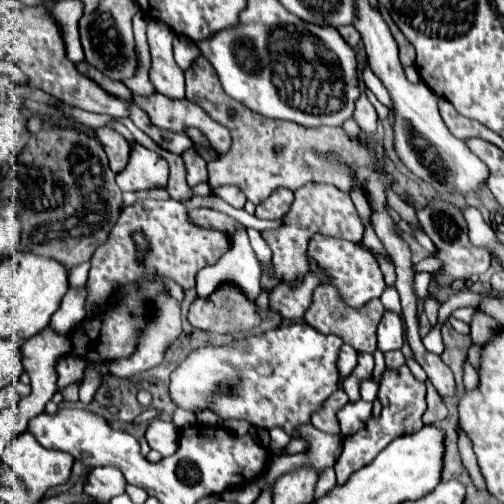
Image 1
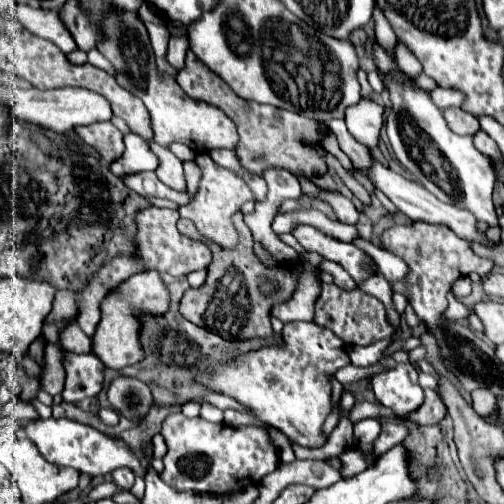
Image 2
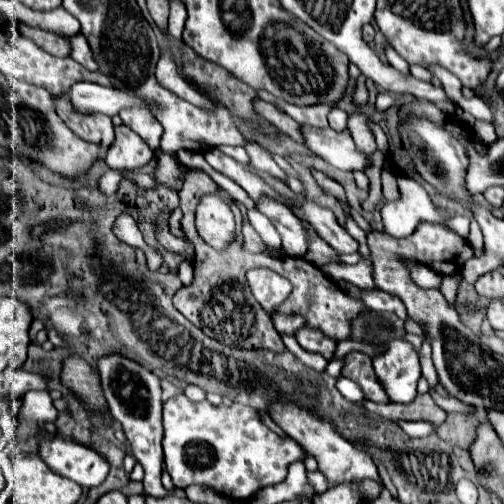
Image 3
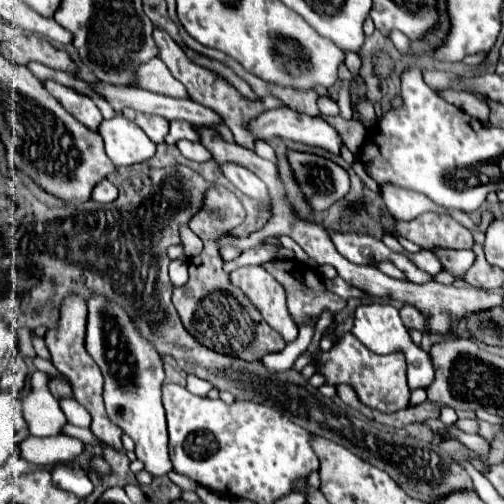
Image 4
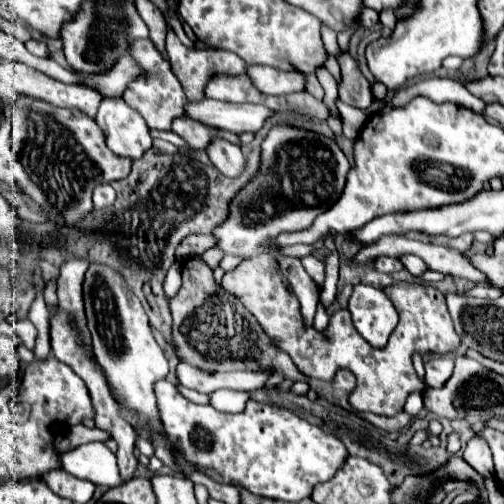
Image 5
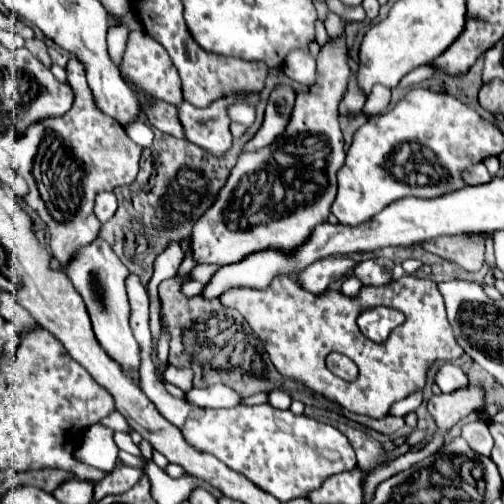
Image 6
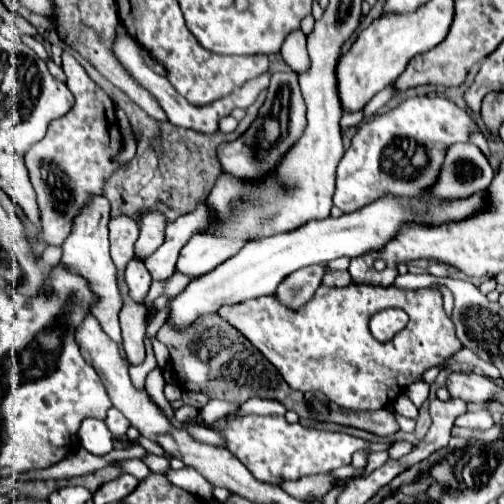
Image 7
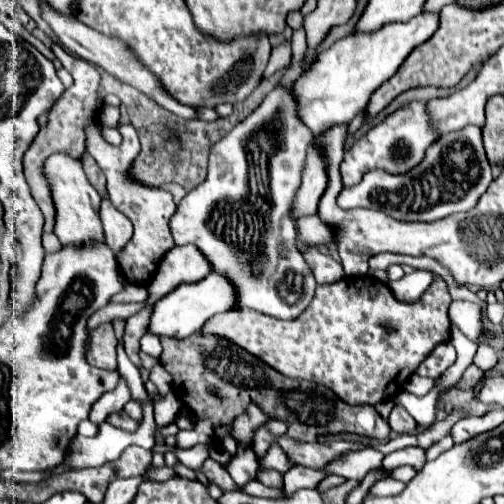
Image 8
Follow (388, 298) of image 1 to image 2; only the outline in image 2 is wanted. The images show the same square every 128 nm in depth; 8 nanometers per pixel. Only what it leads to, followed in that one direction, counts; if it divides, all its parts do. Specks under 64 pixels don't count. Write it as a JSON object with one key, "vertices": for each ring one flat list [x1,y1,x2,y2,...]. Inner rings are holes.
{"vertices":[[364,242,362,248,364,248,366,252,372,252,372,256,376,258,376,262,378,262,378,266,380,266,380,270,382,270,382,274,384,274,384,278,386,278,388,282,394,282,394,280,400,280,400,278,406,276,408,268,406,268,406,264,404,264,398,256,386,252,384,248,380,248,380,246,374,244,374,242]]}

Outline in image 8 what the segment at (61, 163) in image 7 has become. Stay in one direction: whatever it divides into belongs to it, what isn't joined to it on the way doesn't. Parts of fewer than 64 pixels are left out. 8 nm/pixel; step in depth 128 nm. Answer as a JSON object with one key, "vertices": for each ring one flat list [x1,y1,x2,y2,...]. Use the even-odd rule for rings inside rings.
{"vertices":[[52,44,52,52,54,56,62,62,62,66,72,74,74,84,60,96,60,100,54,104,54,108,50,110,50,120,46,124,46,128,42,128,38,132,38,136,34,138,34,142,30,144,30,148,24,154,24,176,26,182,30,186,32,198,36,200,36,204,40,206,42,214,44,214,44,230,50,232,52,224,54,224,54,208,52,208,52,200,48,196,48,186,44,184,44,180,40,178,40,162,50,156,50,152,68,152,70,156,82,156,86,150,86,134,84,134,84,126,98,116,98,106,96,106,96,92,98,92,98,82,100,82,100,74,96,72,96,68,92,64,88,64,86,60,68,54,60,44]]}

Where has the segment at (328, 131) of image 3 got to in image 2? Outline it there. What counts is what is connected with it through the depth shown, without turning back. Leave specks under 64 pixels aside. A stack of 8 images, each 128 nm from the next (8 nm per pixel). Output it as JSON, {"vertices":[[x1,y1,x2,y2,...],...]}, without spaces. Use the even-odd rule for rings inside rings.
{"vertices":[[372,158,370,168,358,170,358,168,352,166,352,172,370,178,372,184,374,184,378,190,382,190,382,192,392,200,392,204,394,204,404,216,408,216,410,220,424,220,424,222,432,222,432,224,444,224,444,226,448,226,452,232,456,232,458,236,462,236,464,240,478,240,478,242,482,242,482,244,496,244,496,242,488,242,486,236,476,230,476,218,474,218,470,212,464,212,462,208,456,208,456,206,446,204,446,202,440,202,440,200,438,200,436,196,432,196,424,186,420,186,418,182,412,182,412,180,400,176,398,172,390,170,388,166,384,166,384,164,378,162,376,158]]}

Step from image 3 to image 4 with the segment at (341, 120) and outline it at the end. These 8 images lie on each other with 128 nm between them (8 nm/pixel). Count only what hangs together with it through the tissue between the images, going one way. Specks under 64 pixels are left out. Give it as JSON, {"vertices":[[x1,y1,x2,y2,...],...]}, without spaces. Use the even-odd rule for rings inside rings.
{"vertices":[[320,96,320,98,318,98,318,108,320,108,320,112,322,112,324,116,336,116,336,114,338,114,338,104,332,102,332,100,326,98,326,96]]}

